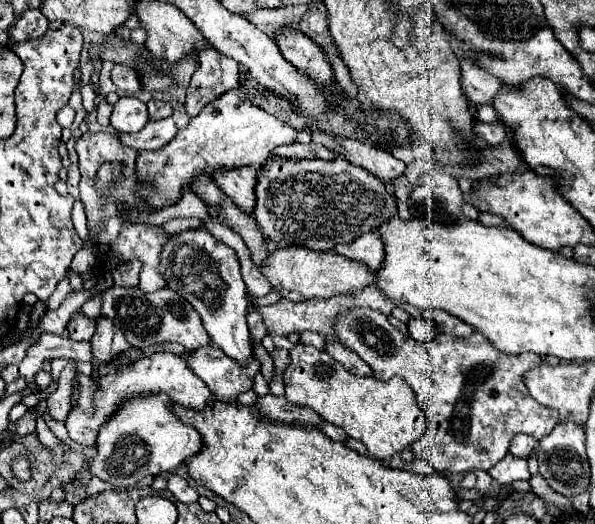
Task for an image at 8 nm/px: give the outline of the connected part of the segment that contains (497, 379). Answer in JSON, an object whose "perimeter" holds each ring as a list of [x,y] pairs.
{"perimeter":[[[353,307],[335,317],[333,339],[345,345],[347,349],[355,351],[373,369],[373,375],[377,379],[389,379],[387,369],[393,369],[393,375],[403,377],[411,385],[417,403],[427,419],[427,431],[411,447],[417,457],[429,461],[439,473],[463,475],[475,469],[489,471],[497,461],[501,461],[507,455],[513,435],[527,433],[535,435],[535,439],[541,439],[559,421],[559,413],[533,401],[533,397],[529,397],[529,391],[525,389],[525,383],[521,381],[521,375],[529,371],[533,365],[537,365],[541,357],[535,353],[519,355],[501,353],[499,349],[493,349],[493,345],[489,345],[489,341],[477,331],[471,333],[469,337],[457,337],[457,349],[451,337],[445,335],[437,335],[433,337],[433,341],[419,343],[405,333],[399,331],[393,333],[393,325],[381,311]]]}

